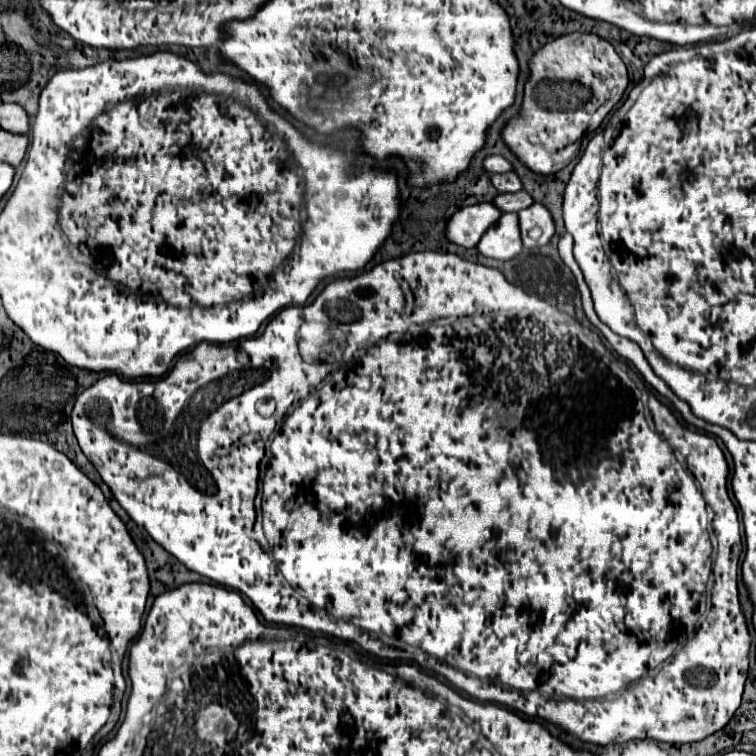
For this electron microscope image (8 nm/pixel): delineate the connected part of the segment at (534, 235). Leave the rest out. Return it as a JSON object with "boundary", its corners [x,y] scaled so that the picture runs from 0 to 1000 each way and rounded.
{"boundary":[[[706,267],[701,275],[688,278],[685,291],[688,291],[690,323],[696,328],[720,325],[733,312],[733,291],[730,291],[728,280],[717,270]]]}

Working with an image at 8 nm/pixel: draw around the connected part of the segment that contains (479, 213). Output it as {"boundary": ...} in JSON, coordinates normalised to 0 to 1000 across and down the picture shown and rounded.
{"boundary":[[[651,267],[608,275],[590,296],[590,315],[614,328],[630,328],[638,310],[661,288],[661,278]]]}

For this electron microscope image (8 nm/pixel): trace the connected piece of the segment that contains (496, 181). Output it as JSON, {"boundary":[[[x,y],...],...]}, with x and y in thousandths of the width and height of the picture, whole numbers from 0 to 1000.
{"boundary":[[[680,228],[651,230],[648,238],[651,238],[651,246],[653,246],[659,254],[685,254],[685,251],[690,251],[688,235],[685,235]]]}

